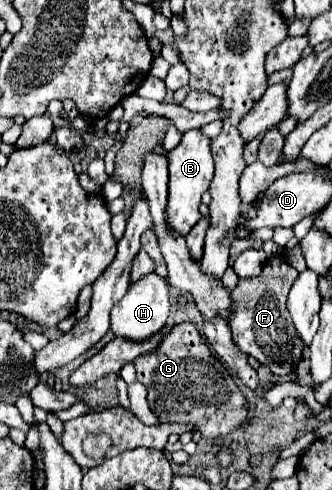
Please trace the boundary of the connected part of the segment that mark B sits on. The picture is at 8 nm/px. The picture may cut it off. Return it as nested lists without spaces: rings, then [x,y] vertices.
[[[189,130],[183,134],[183,140],[177,148],[173,148],[169,156],[169,196],[167,196],[167,226],[179,234],[187,236],[191,226],[199,222],[199,204],[201,194],[207,192],[209,182],[213,178],[213,156],[209,148],[209,138],[201,134],[201,130]]]

